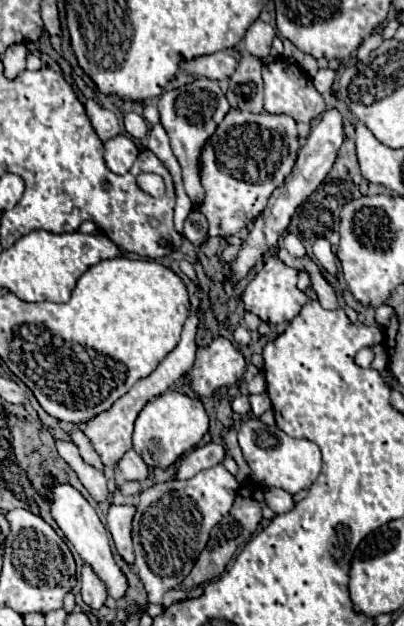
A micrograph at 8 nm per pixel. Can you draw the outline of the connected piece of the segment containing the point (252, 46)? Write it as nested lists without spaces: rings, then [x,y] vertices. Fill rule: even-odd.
[[[258,18],[258,20],[254,20],[254,22],[250,24],[250,28],[246,30],[246,36],[244,36],[246,50],[248,50],[252,56],[256,56],[256,58],[268,56],[274,36],[276,36],[274,28]]]

